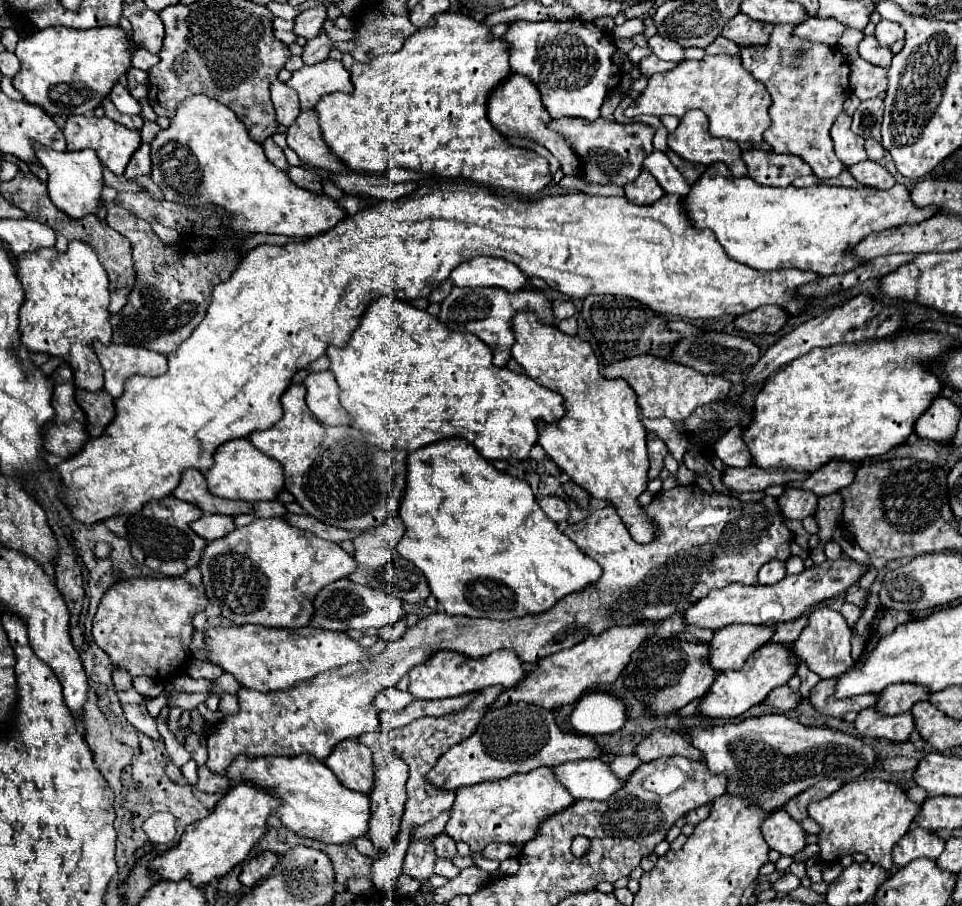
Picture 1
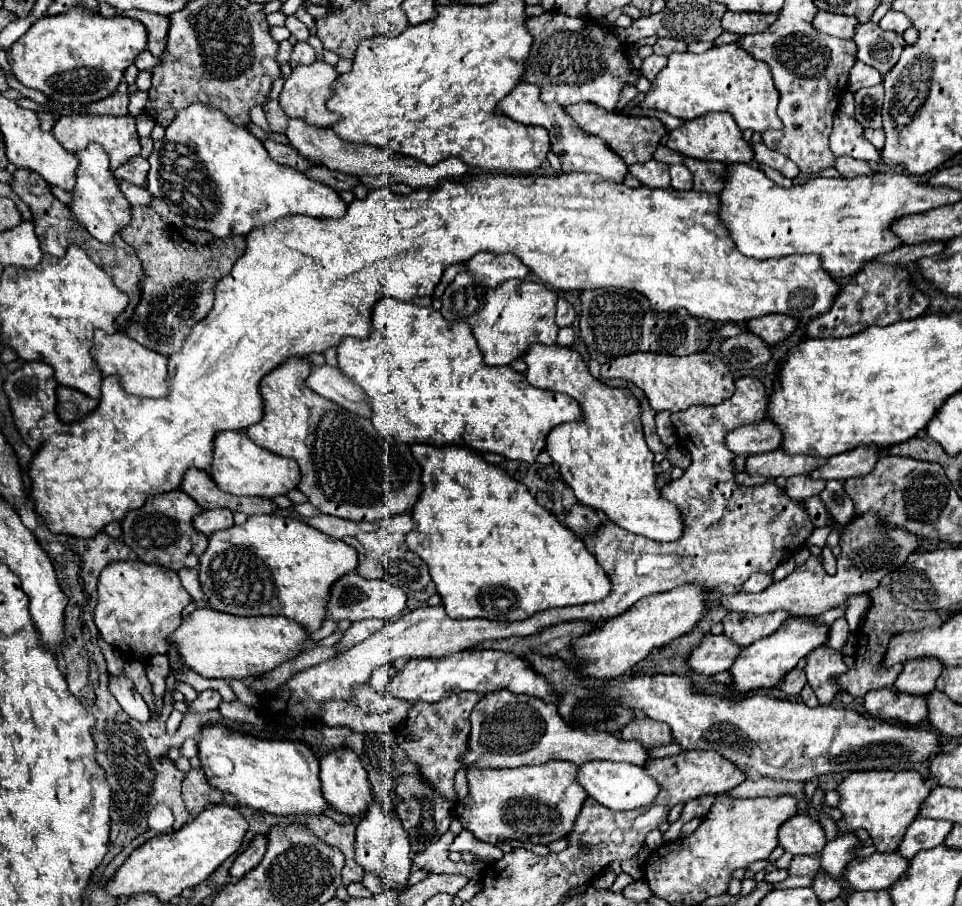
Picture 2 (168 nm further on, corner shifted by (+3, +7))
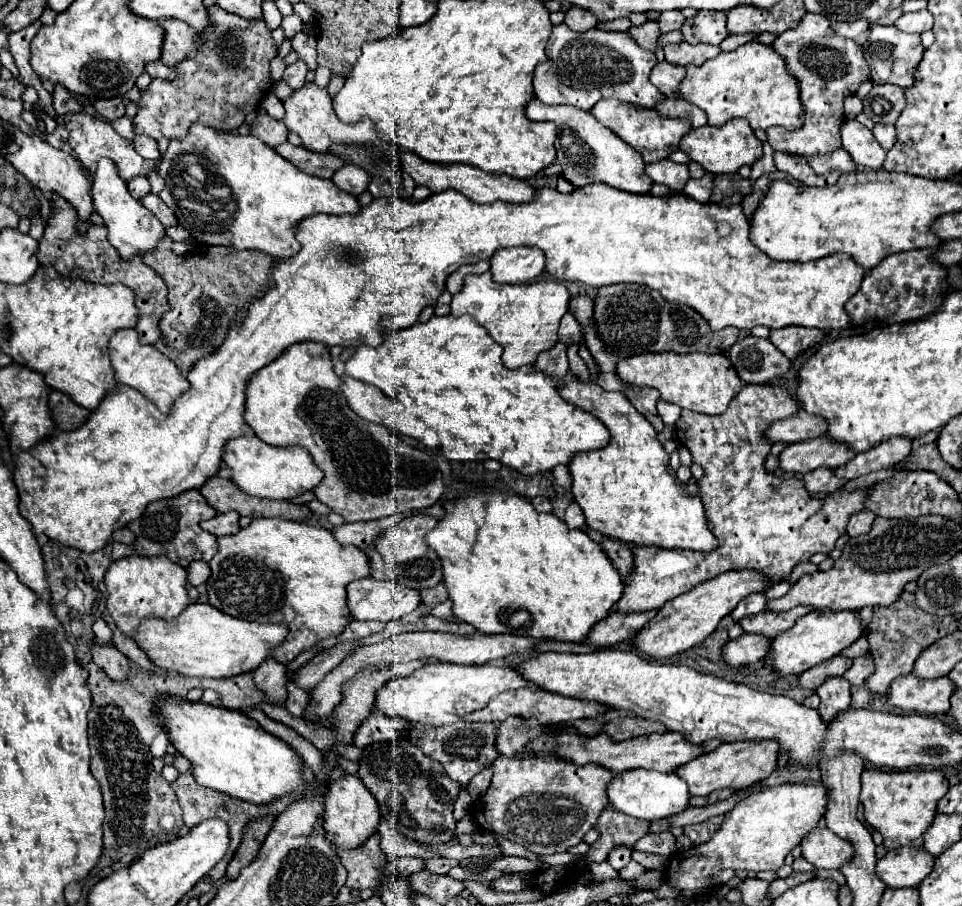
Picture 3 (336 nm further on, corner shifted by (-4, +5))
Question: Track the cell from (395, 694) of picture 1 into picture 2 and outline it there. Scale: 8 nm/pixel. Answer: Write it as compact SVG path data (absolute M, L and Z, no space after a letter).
M382 666L380 670L374 670L372 672L372 678L370 678L370 686L376 690L376 692L386 692L386 686L388 682L396 676L396 668L394 666Z

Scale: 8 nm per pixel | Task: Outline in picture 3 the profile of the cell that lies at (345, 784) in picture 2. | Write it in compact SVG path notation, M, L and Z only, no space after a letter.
M347 774L341 780L333 780L329 784L329 792L325 796L325 812L323 812L323 830L327 842L331 842L335 848L353 850L365 844L365 840L377 832L379 826L379 804L375 804L375 798L371 792L361 784L359 776Z

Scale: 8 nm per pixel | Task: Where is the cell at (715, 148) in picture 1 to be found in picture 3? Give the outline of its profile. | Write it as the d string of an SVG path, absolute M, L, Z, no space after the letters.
M737 118L737 120L729 120L721 128L715 128L715 126L693 128L689 134L683 136L679 150L689 154L689 158L693 162L701 164L711 174L735 174L741 166L745 166L745 164L753 166L763 156L761 146L763 144L757 140L757 136L753 134L747 120Z

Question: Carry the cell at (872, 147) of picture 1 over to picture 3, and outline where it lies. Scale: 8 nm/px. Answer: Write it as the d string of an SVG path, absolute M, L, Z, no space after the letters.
M875 124L873 128L873 136L877 138L877 142L883 146L883 148L891 148L897 140L897 130L895 126L885 126L885 124Z

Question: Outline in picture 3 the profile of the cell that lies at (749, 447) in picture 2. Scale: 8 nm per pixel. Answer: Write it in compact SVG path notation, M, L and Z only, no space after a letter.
M799 408L791 418L779 420L771 424L767 430L767 438L773 442L803 442L809 438L817 438L827 432L827 422L821 416L809 414Z

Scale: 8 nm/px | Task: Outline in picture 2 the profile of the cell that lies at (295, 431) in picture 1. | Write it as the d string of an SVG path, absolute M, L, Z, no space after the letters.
M292 358L264 378L264 418L246 430L248 438L298 462L302 478L296 488L322 514L352 522L378 522L408 512L420 494L420 466L412 458L410 446L390 440L388 456L388 442L376 434L368 418L356 416L304 386L310 370L306 358Z

